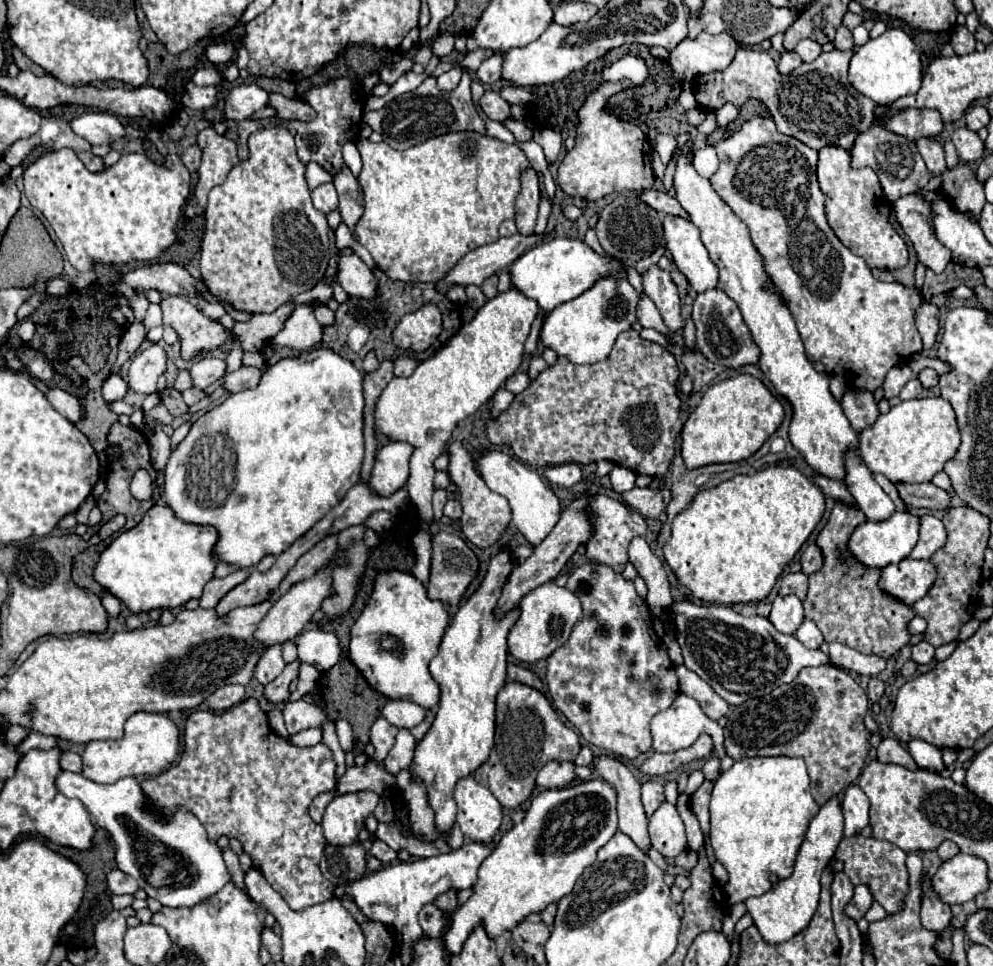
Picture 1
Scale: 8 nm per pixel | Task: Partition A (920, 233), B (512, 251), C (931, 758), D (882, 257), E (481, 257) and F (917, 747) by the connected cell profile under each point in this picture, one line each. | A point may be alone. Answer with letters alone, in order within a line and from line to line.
A
B E
C F
D

